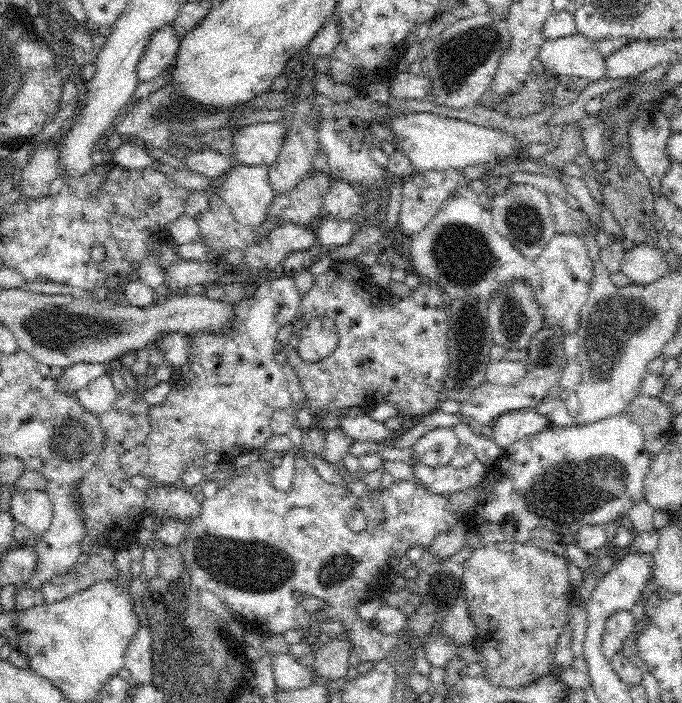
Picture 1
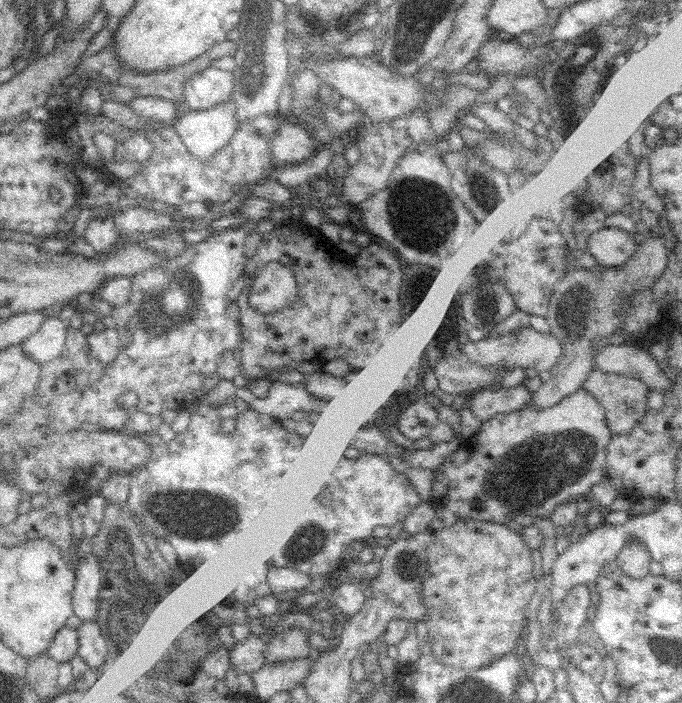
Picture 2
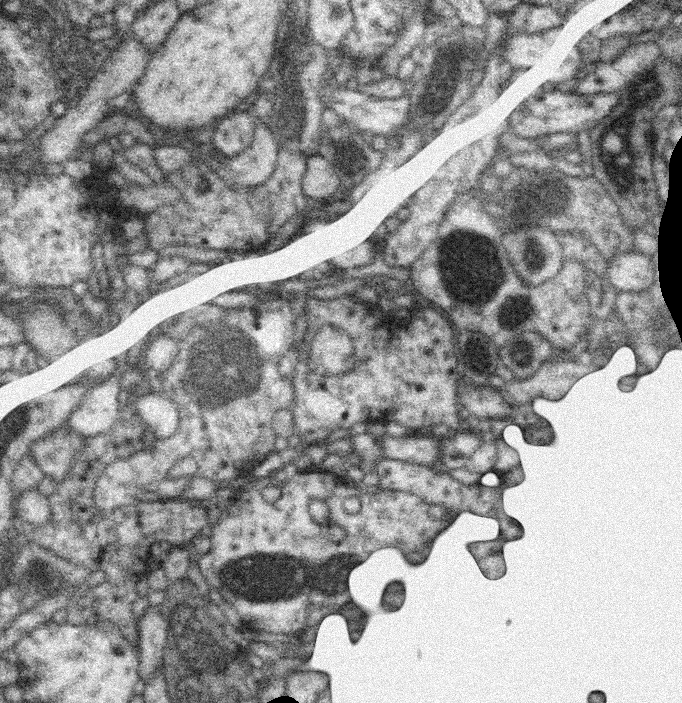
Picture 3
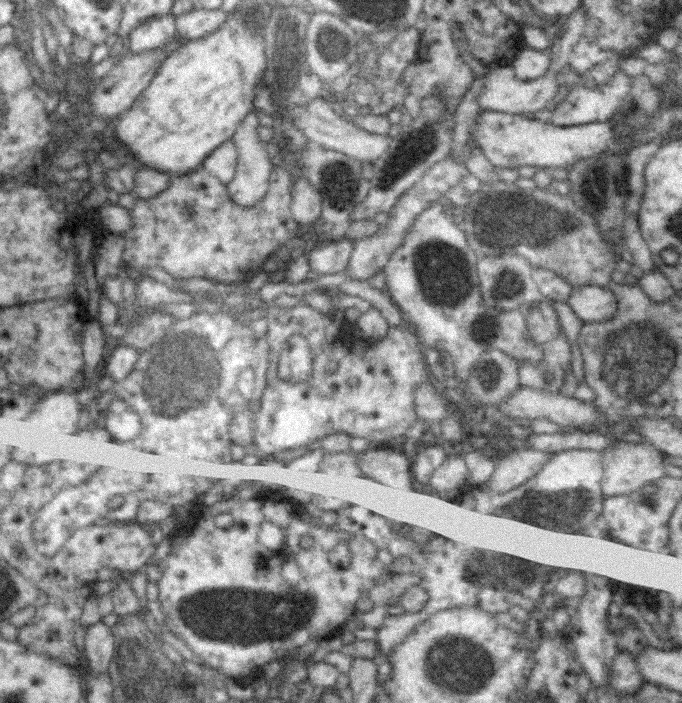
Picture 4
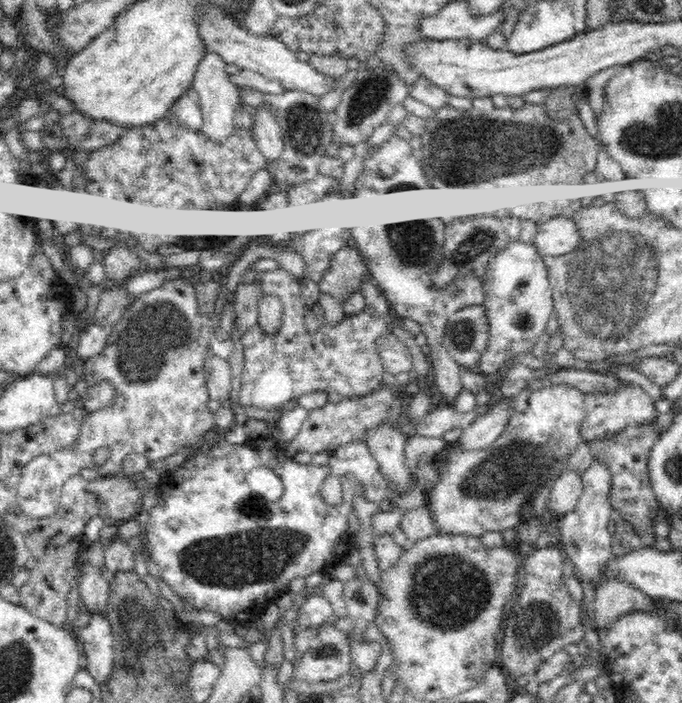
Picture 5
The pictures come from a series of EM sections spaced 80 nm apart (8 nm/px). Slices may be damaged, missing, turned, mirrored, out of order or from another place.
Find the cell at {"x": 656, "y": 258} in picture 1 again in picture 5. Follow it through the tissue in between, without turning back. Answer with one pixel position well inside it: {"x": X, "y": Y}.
{"x": 559, "y": 236}

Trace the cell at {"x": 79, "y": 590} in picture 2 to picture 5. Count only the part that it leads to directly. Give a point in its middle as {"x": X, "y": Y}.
{"x": 94, "y": 591}

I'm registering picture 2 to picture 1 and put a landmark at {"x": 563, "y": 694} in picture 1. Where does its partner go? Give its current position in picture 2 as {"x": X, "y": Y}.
{"x": 522, "y": 672}

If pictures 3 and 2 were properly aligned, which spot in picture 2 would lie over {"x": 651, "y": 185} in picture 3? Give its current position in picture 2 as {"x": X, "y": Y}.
{"x": 630, "y": 163}

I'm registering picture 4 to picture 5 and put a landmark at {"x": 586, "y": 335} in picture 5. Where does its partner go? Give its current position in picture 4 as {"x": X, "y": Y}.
{"x": 608, "y": 401}

